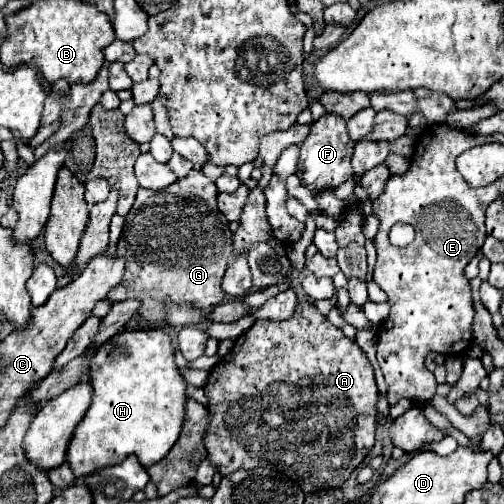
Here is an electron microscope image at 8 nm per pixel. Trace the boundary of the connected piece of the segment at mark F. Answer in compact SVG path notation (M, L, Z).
M325 113L321 119L311 123L311 133L305 139L305 143L301 145L299 167L297 167L301 185L305 185L311 193L319 193L319 191L335 189L337 185L351 179L353 177L353 167L351 167L353 147L355 147L355 143L347 135L345 119L341 119L339 115Z

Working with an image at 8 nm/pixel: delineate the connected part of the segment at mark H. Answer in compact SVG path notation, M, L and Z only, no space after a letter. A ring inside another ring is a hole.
M161 329L117 333L93 355L89 377L93 401L73 431L65 457L75 477L117 465L127 455L137 455L145 467L161 461L181 433L187 399L169 335Z

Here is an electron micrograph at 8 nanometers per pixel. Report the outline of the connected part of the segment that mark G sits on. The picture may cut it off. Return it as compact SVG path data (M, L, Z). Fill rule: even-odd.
M193 169L185 179L179 179L161 191L139 189L135 205L125 217L125 227L115 253L115 257L121 255L121 259L125 259L125 275L123 281L109 291L107 301L115 303L123 299L141 299L139 315L151 323L165 320L166 299L173 303L193 303L193 307L201 307L201 311L211 309L225 299L225 293L221 291L221 279L231 261L231 251L233 241L229 221L217 209L217 187L207 175Z

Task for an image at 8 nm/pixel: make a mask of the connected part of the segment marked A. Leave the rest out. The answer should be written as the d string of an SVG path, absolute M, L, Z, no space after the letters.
M299 301L295 313L291 319L285 321L267 321L259 319L247 333L243 333L233 349L219 359L219 363L209 371L209 379L205 383L205 395L207 395L207 413L209 413L209 425L205 431L205 449L207 449L207 459L219 467L221 475L229 475L237 469L257 469L257 467L269 467L277 469L281 473L287 473L291 479L301 483L303 491L309 493L313 489L329 489L329 487L341 487L349 475L363 463L367 453L371 451L375 443L375 427L377 427L377 385L375 385L375 375L373 367L365 355L365 351L357 345L357 341L347 339L341 329L331 325L311 301Z

